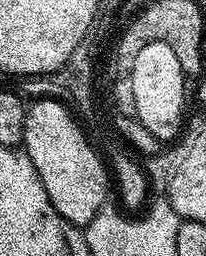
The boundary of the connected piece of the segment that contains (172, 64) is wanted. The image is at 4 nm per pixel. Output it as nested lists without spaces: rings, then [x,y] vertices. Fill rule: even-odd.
[[[153,41],[148,47],[136,51],[131,73],[132,85],[128,96],[132,102],[133,116],[144,125],[156,139],[170,143],[182,129],[182,116],[186,113],[187,70],[176,51],[168,43]]]

